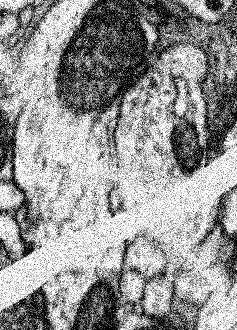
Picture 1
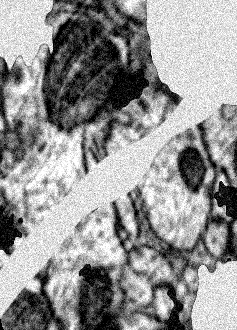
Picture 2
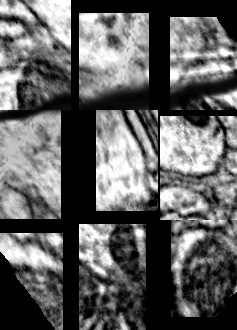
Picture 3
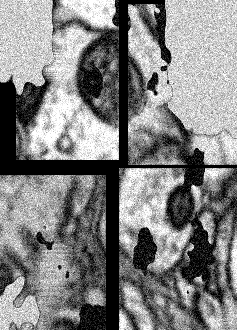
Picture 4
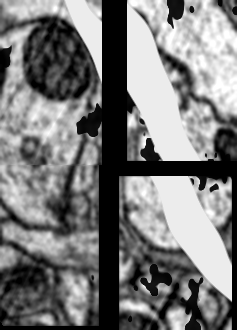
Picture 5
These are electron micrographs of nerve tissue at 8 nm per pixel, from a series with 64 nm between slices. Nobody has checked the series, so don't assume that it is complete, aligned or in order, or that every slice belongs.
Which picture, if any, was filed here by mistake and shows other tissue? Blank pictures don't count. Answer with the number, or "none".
none

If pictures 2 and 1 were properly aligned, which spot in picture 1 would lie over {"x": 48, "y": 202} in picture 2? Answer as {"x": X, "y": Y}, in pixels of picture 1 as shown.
{"x": 64, "y": 189}

